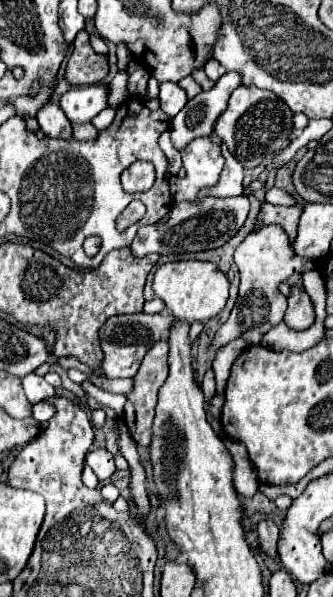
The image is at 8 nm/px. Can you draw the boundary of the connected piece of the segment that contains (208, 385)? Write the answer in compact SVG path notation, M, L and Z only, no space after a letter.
M210 368L210 370L206 370L206 374L204 374L204 380L202 380L202 390L204 390L204 396L206 396L206 400L210 400L212 396L214 396L214 370Z

